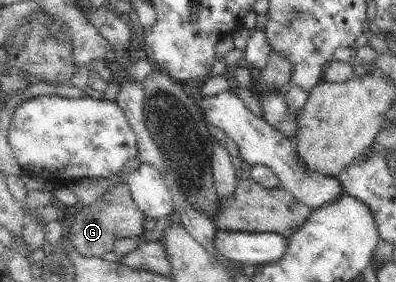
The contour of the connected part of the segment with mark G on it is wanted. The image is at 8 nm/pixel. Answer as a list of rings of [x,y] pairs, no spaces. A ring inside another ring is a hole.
[[[126,183],[115,184],[107,188],[93,204],[82,206],[72,222],[68,238],[72,248],[82,256],[103,258],[114,250],[115,240],[139,237],[145,217],[146,214],[137,208]]]

